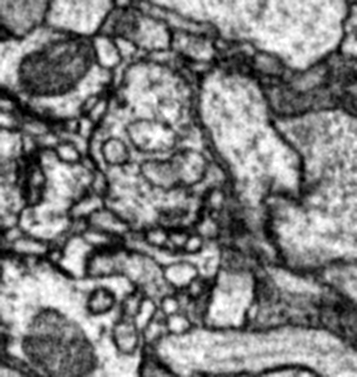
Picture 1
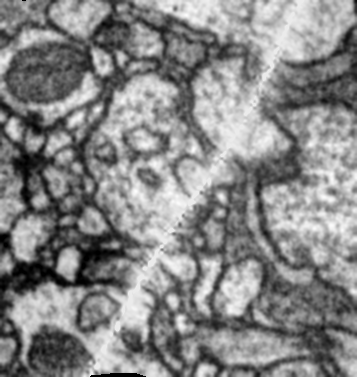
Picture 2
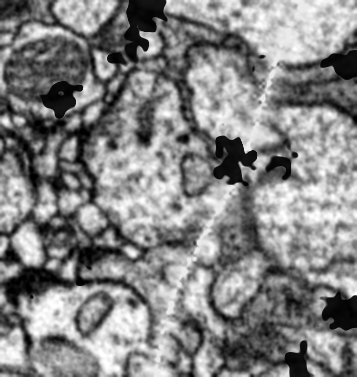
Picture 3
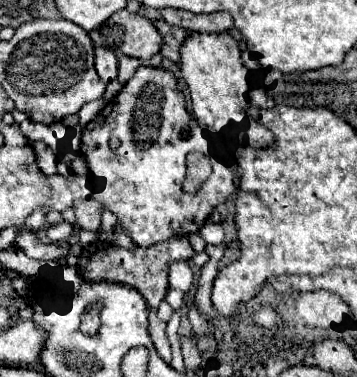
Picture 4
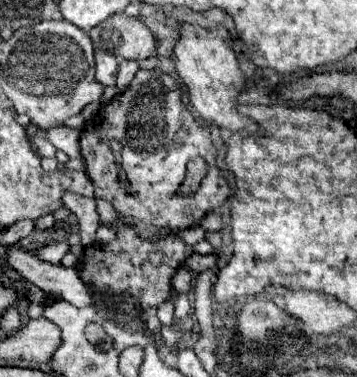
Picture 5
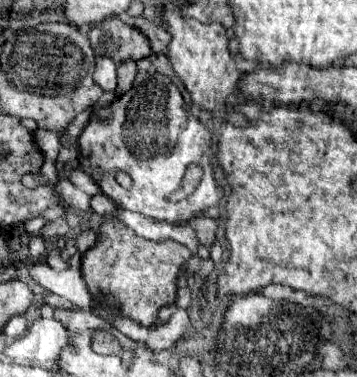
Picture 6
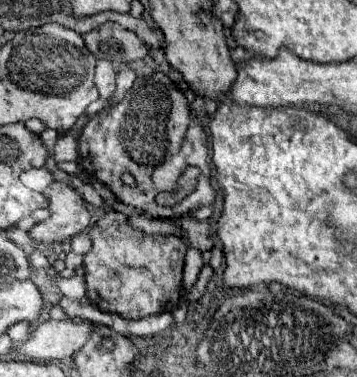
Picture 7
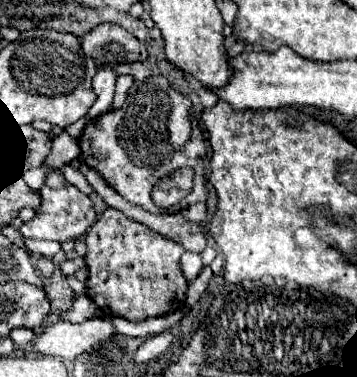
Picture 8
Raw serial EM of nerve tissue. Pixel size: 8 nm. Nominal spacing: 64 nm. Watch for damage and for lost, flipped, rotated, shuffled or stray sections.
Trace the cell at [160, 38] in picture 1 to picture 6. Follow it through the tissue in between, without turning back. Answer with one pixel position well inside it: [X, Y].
[113, 39]

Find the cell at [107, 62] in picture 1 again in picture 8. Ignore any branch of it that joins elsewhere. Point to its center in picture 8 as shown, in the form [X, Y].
[105, 81]

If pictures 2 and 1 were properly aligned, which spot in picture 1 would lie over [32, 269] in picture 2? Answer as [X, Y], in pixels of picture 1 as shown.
[36, 263]

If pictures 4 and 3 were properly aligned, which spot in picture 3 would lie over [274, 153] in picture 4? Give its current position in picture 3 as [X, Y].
[275, 148]

